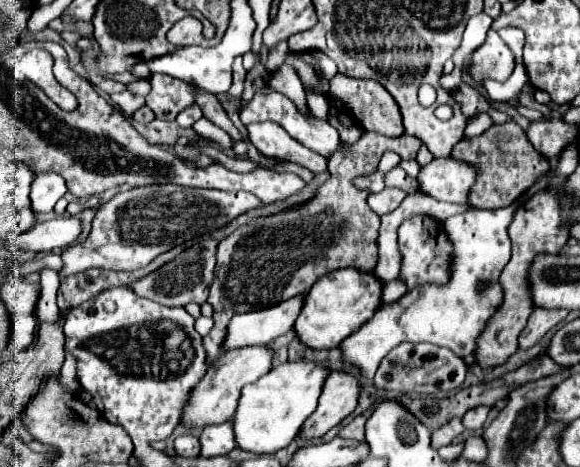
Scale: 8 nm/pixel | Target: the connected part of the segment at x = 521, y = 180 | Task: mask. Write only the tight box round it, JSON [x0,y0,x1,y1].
[451,122,549,208]

